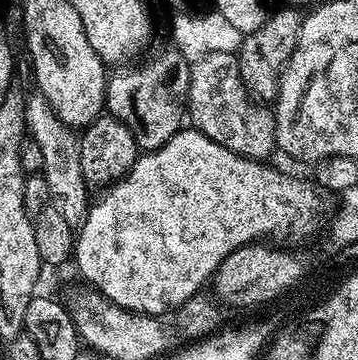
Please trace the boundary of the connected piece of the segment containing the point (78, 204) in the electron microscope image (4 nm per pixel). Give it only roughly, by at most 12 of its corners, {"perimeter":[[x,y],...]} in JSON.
{"perimeter":[[43,96],[28,98],[27,130],[69,227],[91,204],[76,132]]}

